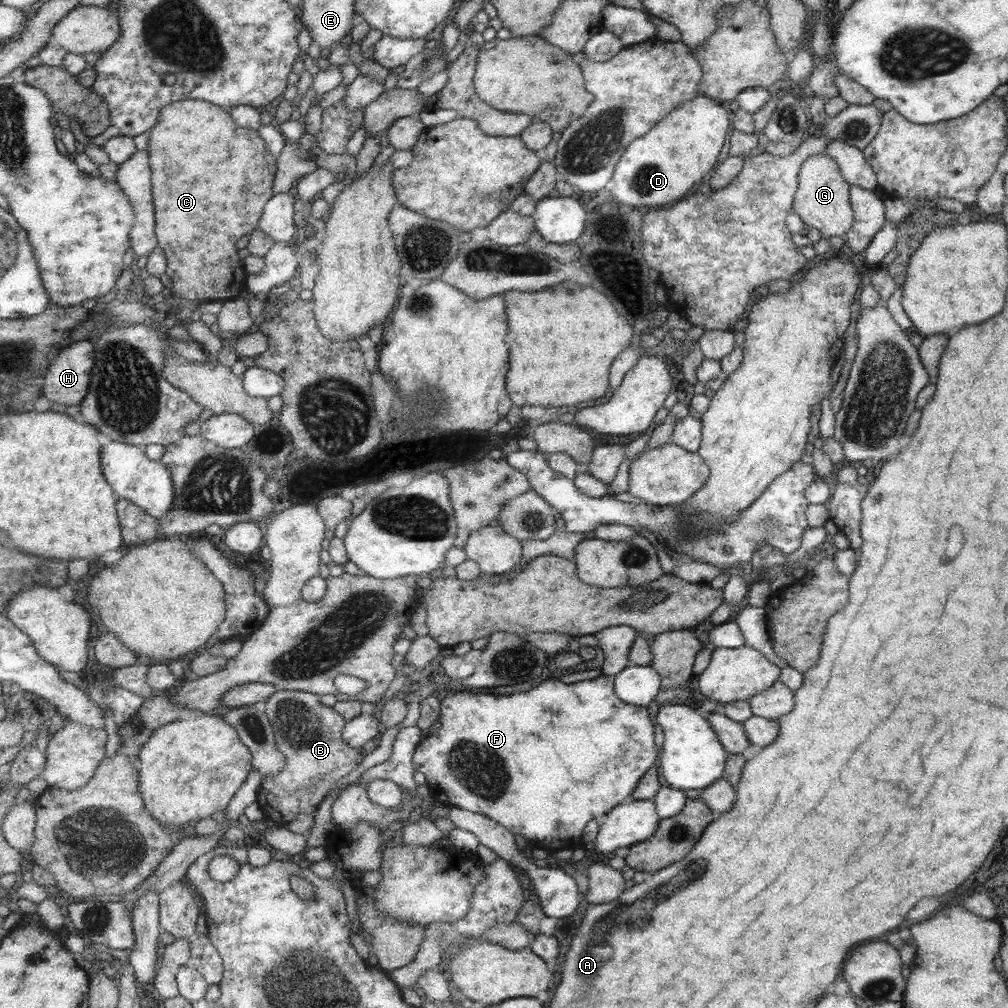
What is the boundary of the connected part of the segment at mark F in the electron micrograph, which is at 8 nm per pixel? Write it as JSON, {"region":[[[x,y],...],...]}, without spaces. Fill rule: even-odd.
{"region":[[[554,674],[536,687],[530,688],[523,694],[513,693],[513,696],[497,696],[493,694],[476,694],[471,696],[464,689],[458,689],[452,696],[442,701],[442,726],[434,734],[422,740],[414,754],[414,767],[417,772],[424,774],[431,796],[445,805],[453,805],[475,814],[485,814],[506,826],[513,834],[520,834],[529,840],[530,844],[548,851],[575,850],[583,842],[585,828],[591,820],[600,821],[614,806],[621,803],[623,798],[635,790],[643,773],[655,762],[657,750],[653,746],[653,724],[647,716],[646,707],[623,703],[614,690],[614,677],[599,676],[596,679],[577,681],[576,683],[561,682]]]}

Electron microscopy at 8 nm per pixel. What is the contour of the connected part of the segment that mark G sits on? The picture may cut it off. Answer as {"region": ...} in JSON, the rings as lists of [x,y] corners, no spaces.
{"region":[[[824,152],[804,158],[796,174],[796,191],[793,212],[799,215],[806,228],[816,228],[820,238],[839,236],[843,238],[853,225],[853,208],[850,206],[850,183],[842,177],[838,163]]]}

